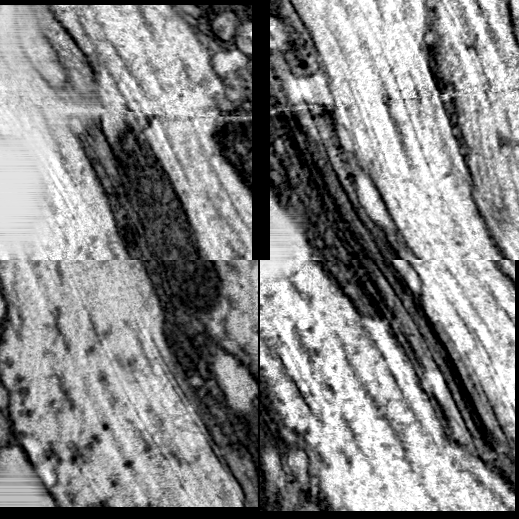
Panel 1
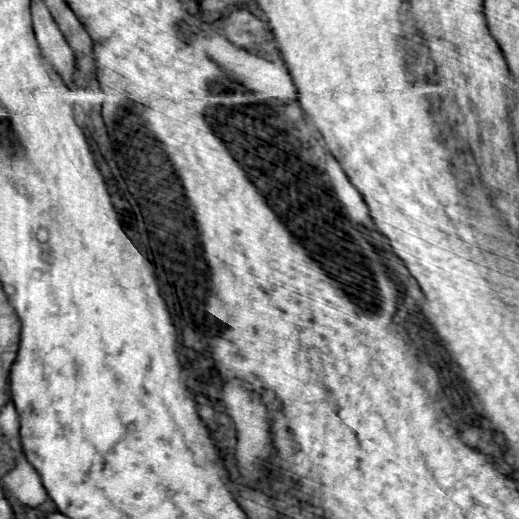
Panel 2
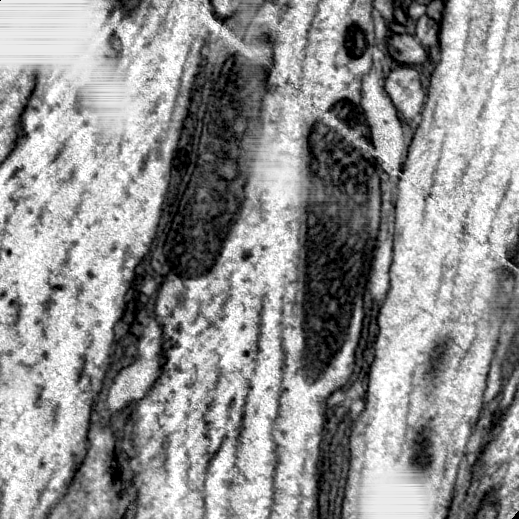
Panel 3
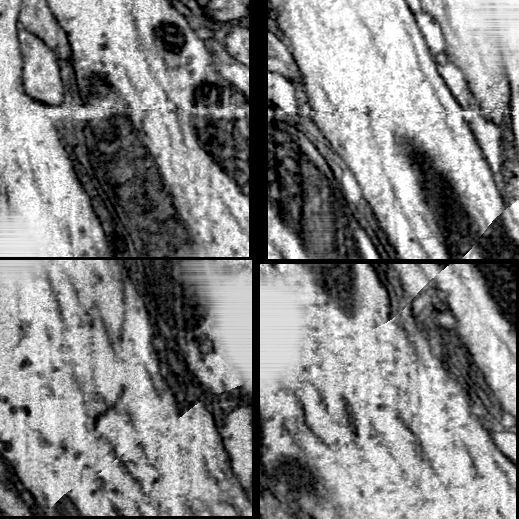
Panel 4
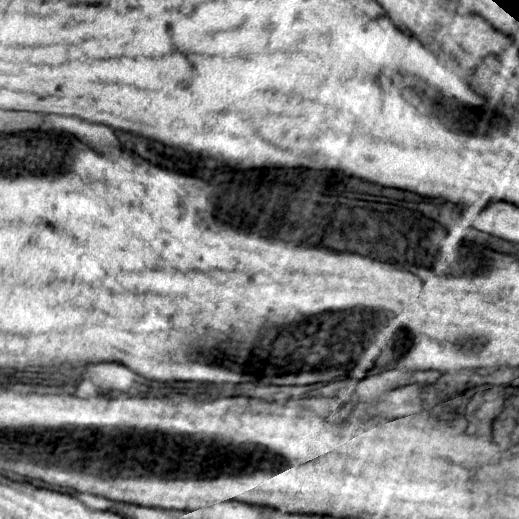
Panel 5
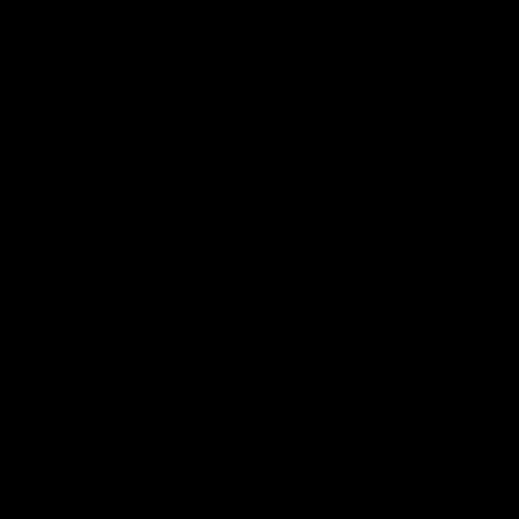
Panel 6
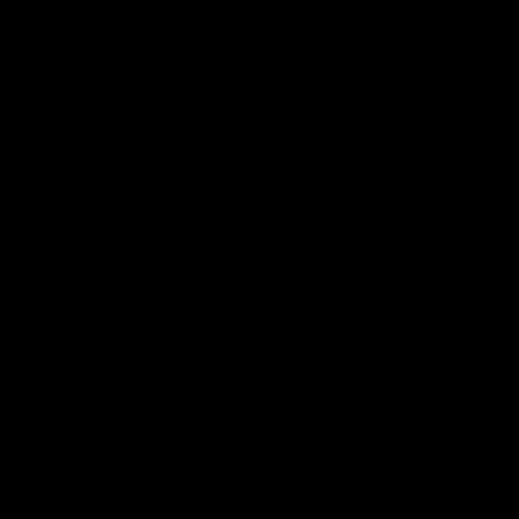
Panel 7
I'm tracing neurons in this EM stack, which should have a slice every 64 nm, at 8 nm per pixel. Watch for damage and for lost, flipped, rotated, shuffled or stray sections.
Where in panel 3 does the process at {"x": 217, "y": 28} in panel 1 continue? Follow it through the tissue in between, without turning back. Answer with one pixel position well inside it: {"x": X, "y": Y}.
{"x": 404, "y": 49}

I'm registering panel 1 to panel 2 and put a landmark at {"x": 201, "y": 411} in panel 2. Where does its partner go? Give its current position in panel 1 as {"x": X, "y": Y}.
{"x": 192, "y": 384}

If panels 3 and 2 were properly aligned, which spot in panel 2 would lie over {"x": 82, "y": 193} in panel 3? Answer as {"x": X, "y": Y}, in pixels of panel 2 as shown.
{"x": 97, "y": 330}

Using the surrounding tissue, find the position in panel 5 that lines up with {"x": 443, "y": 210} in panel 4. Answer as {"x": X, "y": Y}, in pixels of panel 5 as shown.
{"x": 186, "y": 453}

